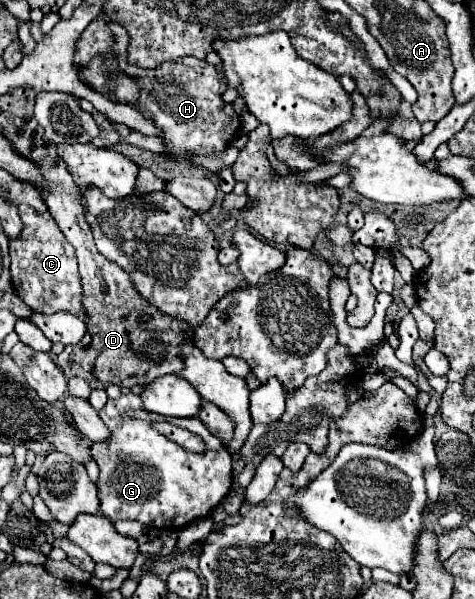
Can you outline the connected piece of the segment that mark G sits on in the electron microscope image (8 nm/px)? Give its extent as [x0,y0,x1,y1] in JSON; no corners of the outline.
[91,391,233,531]

